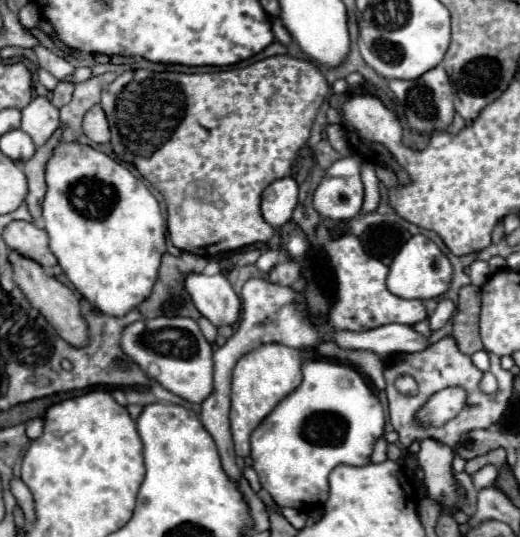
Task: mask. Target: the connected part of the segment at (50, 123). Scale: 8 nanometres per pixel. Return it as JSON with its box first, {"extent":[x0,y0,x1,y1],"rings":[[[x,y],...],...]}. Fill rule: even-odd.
{"extent":[21,97,61,147],"rings":[[[35,97],[23,111],[21,111],[21,129],[33,139],[37,147],[45,145],[53,131],[61,125],[59,109],[49,103],[47,97]]]}

